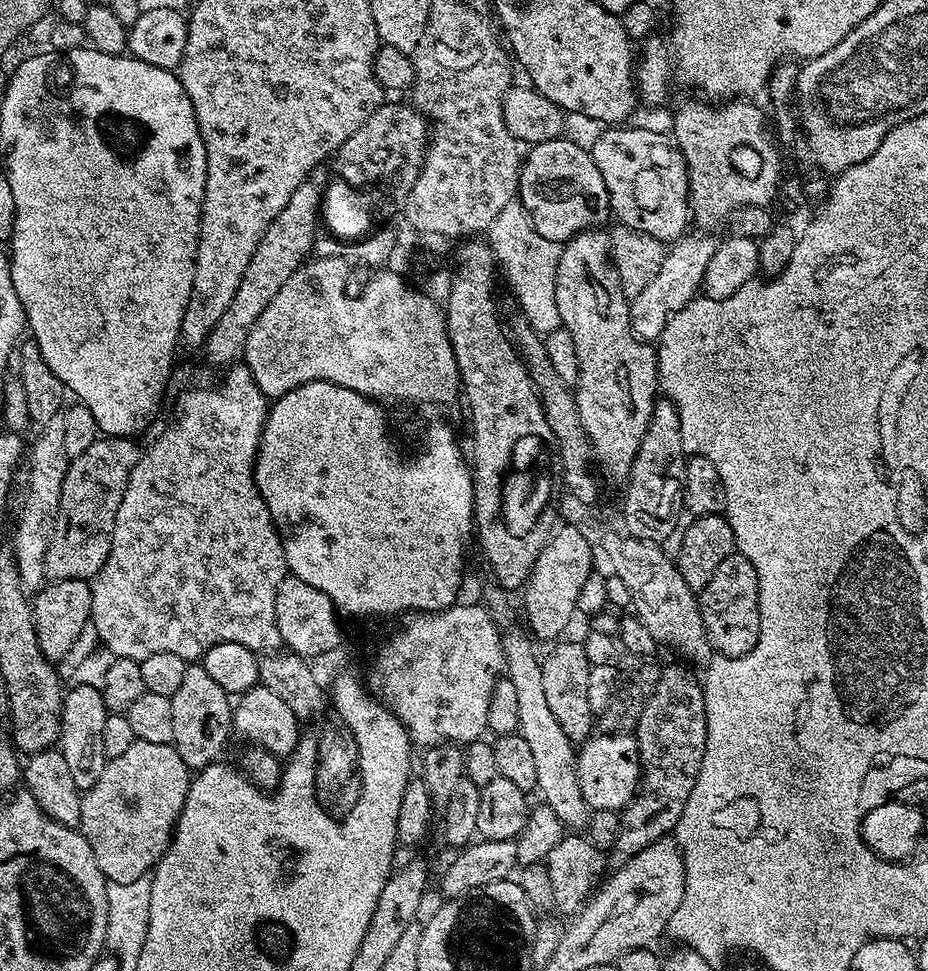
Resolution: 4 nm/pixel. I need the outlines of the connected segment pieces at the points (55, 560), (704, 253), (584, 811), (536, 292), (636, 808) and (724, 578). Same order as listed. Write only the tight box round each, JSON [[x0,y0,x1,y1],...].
[[44,435,142,581],[631,234,718,342],[502,631,589,830],[486,199,562,335],[610,663,706,867],[698,550,760,656]]

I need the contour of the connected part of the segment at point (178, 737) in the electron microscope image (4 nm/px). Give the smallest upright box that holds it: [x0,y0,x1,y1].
[170,663,233,770]

